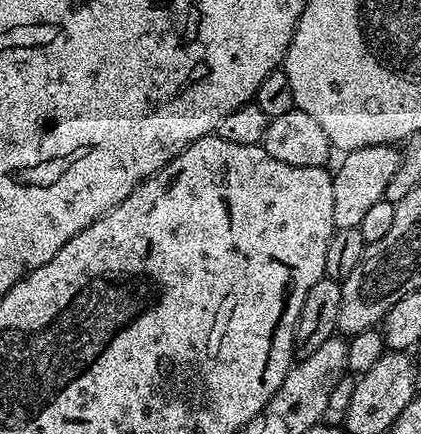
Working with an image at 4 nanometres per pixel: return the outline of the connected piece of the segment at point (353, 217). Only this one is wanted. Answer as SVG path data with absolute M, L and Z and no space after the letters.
M397 145L365 146L341 155L342 163L333 171L332 220L337 229L358 228L360 220L372 209L372 204L383 201L388 184L402 166L402 155Z

